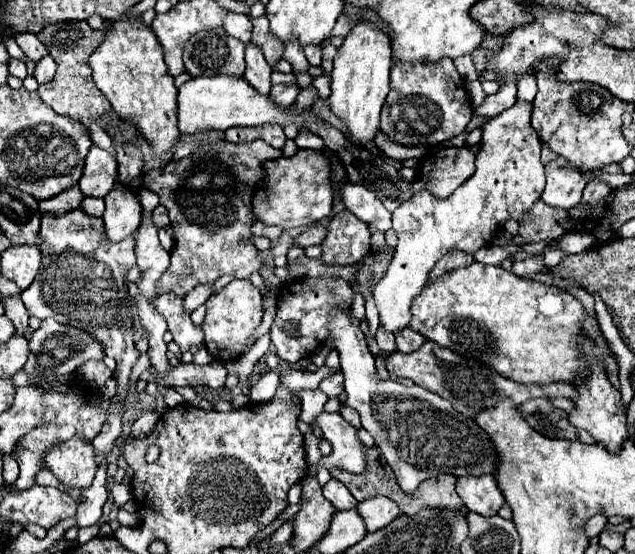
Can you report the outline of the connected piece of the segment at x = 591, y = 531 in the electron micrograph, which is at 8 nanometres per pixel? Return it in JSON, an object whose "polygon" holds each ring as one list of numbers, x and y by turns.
{"polygon":[[601,514,601,516,593,516,593,518,589,518,587,524,585,524,585,534,587,534,589,538,599,536,605,526,607,526,607,516,603,516,603,514]]}

